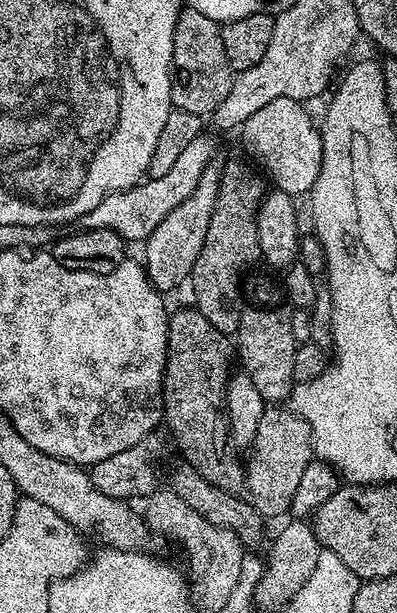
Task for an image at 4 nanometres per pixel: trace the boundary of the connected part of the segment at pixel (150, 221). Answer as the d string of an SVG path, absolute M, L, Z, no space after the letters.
M201 133L198 137L194 137L194 141L190 141L190 145L186 145L186 149L178 156L178 161L174 169L170 169L170 173L162 173L162 177L157 179L148 177L135 183L130 189L110 193L105 199L98 201L98 205L94 205L90 213L81 217L78 221L79 226L85 231L110 229L126 241L148 240L150 233L154 233L154 229L158 229L158 225L166 221L168 214L176 206L182 205L182 201L186 201L190 193L194 193L194 188L198 185L198 180L202 178L206 165L216 154L215 141L208 136L208 133Z

